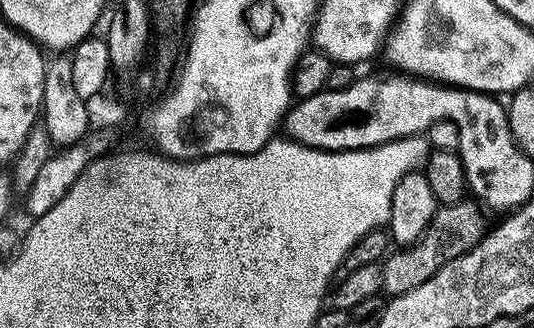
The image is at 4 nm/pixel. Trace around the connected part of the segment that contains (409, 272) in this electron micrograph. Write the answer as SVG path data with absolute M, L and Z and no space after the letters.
M464 197L459 203L440 206L433 221L429 221L425 233L421 233L416 243L400 246L382 260L383 291L394 297L401 293L409 293L409 289L417 289L417 285L425 285L425 281L429 281L433 273L449 265L449 261L469 253L483 240L489 230L486 217L488 218L484 208L471 197Z

